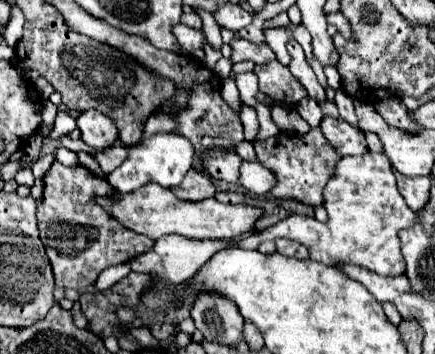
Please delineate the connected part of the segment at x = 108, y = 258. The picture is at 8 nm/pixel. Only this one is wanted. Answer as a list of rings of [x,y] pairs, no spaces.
[[[55,160],[43,182],[45,192],[37,206],[37,222],[39,238],[45,244],[53,266],[55,286],[75,290],[87,288],[97,282],[97,276],[105,268],[129,262],[153,248],[153,240],[123,228],[113,216],[109,216],[109,212],[103,210],[103,206],[97,204],[97,196],[109,196],[105,192],[115,192],[105,178],[95,176],[85,166],[63,166]]]

